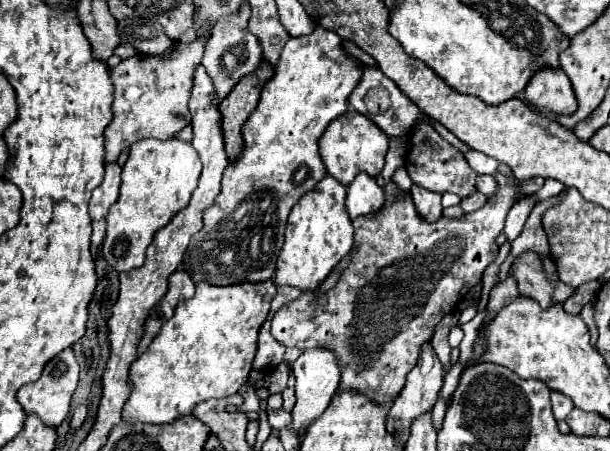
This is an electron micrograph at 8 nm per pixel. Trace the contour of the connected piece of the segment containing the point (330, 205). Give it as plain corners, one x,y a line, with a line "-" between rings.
326,175
314,191
296,203
292,215
288,217
286,241
276,261
276,285
292,285
302,291
312,291
330,275
340,259
350,253
354,243
354,227
344,207
346,191
348,189
342,183

